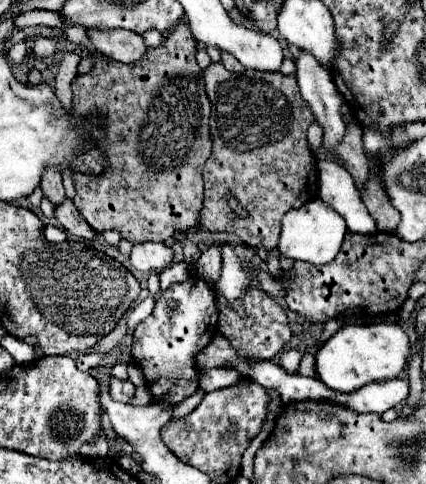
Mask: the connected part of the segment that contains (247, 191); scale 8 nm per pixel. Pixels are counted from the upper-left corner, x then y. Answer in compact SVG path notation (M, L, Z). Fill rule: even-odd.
M211 63L205 69L207 95L211 101L211 137L213 153L205 163L203 181L207 181L205 201L201 209L201 227L207 231L223 231L237 235L245 245L275 249L281 231L281 217L289 209L299 209L319 197L315 157L307 145L307 129L313 123L311 109L299 95L295 75L267 73L247 69L245 73L227 71L221 63ZM229 197L235 197L247 211L245 217L229 207Z

